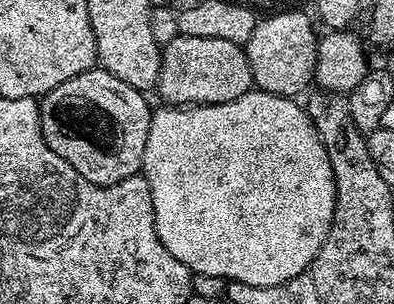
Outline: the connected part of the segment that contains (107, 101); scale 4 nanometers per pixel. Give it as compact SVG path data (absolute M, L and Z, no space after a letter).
M93 68L66 80L66 84L58 84L49 94L39 99L40 127L42 136L74 172L86 176L90 184L109 186L118 184L118 180L135 178L141 173L146 152L146 136L150 136L153 107L148 107L148 102L141 91L130 88L118 76L110 76L110 72Z

